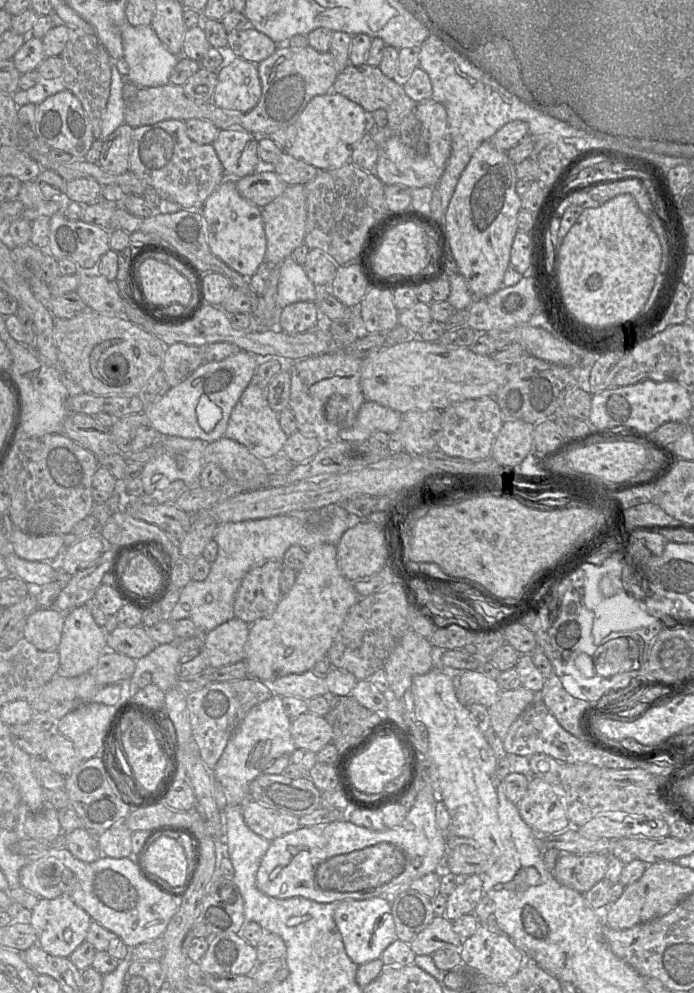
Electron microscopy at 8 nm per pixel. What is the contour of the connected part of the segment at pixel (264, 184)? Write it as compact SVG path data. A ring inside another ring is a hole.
M259 169L236 180L236 187L245 199L262 208L281 195L287 184L273 170Z

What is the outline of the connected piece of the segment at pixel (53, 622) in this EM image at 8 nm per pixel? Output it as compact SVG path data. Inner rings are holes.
M54 608L37 609L24 622L24 638L38 650L57 651L65 613Z

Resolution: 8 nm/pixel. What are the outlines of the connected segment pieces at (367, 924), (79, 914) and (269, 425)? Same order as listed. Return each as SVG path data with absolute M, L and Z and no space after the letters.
M379 896L364 900L347 899L335 902L338 902L338 906L334 919L342 935L345 951L357 965L380 958L383 951L398 939L391 903L386 898Z
M67 868L63 872L66 876L67 883L65 893L56 899L40 899L31 911L32 917L30 924L37 933L38 946L53 956L69 958L86 941L86 935L93 920L71 898L72 892L75 890L75 874Z
M250 383L231 412L224 437L244 445L257 458L268 459L281 454L289 436L279 424L278 413L268 404L266 389Z

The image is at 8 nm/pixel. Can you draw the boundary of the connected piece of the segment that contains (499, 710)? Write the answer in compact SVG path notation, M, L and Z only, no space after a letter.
M522 686L514 690L501 691L499 699L488 707L491 726L502 740L520 713L538 699L538 693Z

